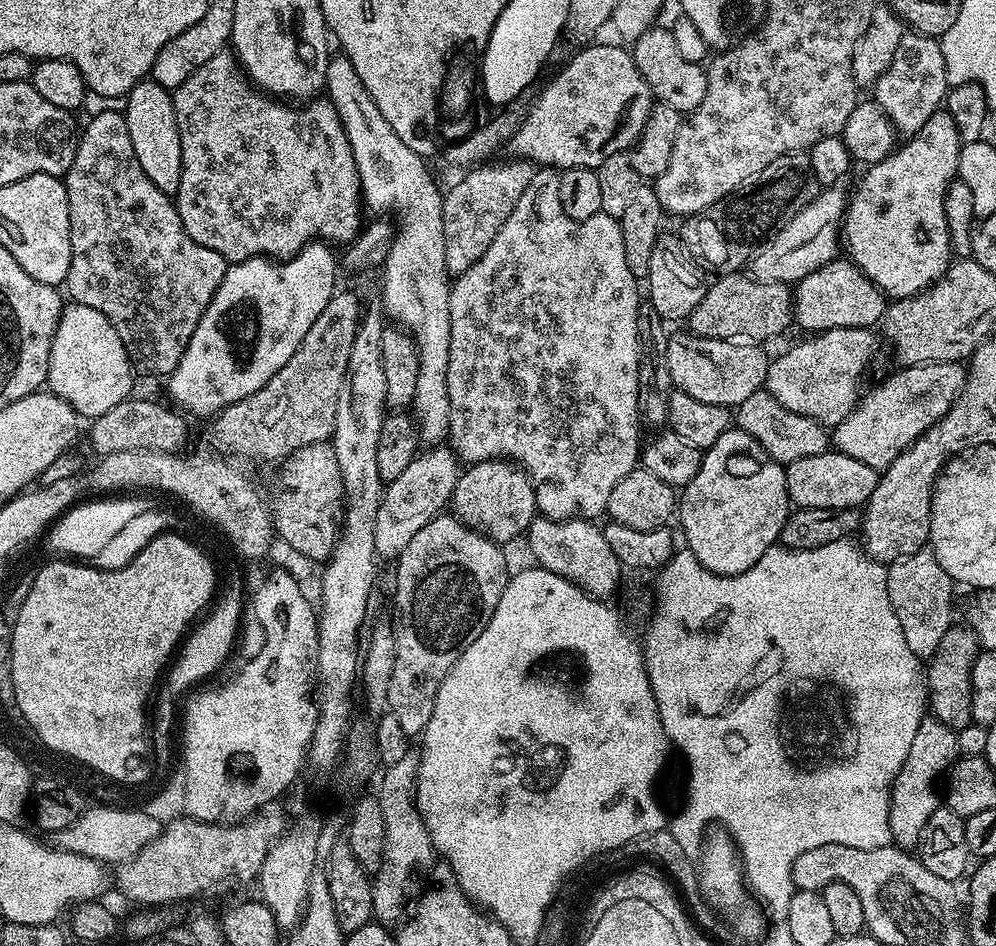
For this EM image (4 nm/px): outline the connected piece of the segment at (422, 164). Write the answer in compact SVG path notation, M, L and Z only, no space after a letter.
M336 54L328 61L324 92L329 104L336 107L338 118L346 130L346 138L350 142L350 150L354 154L354 166L360 176L360 191L365 205L373 208L376 214L391 214L398 227L395 229L393 244L382 267L384 273L383 311L389 321L395 322L412 335L418 350L418 386L414 386L414 398L410 405L419 430L420 439L425 445L443 445L448 440L450 426L450 390L446 386L446 370L450 366L450 273L446 266L446 234L442 222L442 206L444 198L442 188L436 185L432 172L428 169L429 161L419 156L398 134L394 134L394 126L382 118L382 110L374 106L374 98L370 98L370 90L362 86L362 78L358 78L358 70L354 70L348 57Z

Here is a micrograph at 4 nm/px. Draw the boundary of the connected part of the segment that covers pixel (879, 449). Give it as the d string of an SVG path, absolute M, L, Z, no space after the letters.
M960 362L913 364L896 371L900 372L882 381L869 396L867 393L856 409L830 432L835 451L858 458L858 462L866 462L866 466L877 470L888 468L898 454L912 447L923 432L937 424L964 389L966 368Z

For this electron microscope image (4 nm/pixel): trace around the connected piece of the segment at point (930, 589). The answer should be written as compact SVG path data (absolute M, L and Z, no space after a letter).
M921 550L903 556L887 565L888 593L894 606L894 614L898 614L898 626L902 626L902 635L906 637L906 646L914 650L921 658L930 658L934 650L938 650L938 642L942 642L942 634L952 627L952 588L954 582L946 570L938 562L938 558L930 550Z

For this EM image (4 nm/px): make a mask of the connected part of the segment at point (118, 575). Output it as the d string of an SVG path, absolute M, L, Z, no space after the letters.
M165 534L155 537L149 547L142 549L139 555L121 569L104 571L84 562L60 562L64 564L48 564L45 568L41 567L33 584L29 586L25 601L17 610L17 618L13 624L10 659L13 682L16 692L20 692L22 710L28 712L28 720L36 724L38 735L44 736L48 744L56 744L56 748L64 752L72 752L72 756L77 756L79 760L88 760L88 764L93 764L95 769L104 768L104 775L107 778L124 777L130 786L136 786L139 780L147 781L150 775L150 740L146 735L146 725L150 720L148 711L150 701L154 696L154 689L162 673L168 668L174 653L180 648L186 633L197 623L201 613L212 604L214 593L217 591L217 566L215 568L204 557L204 552L198 545L191 544L184 536L176 535Z

